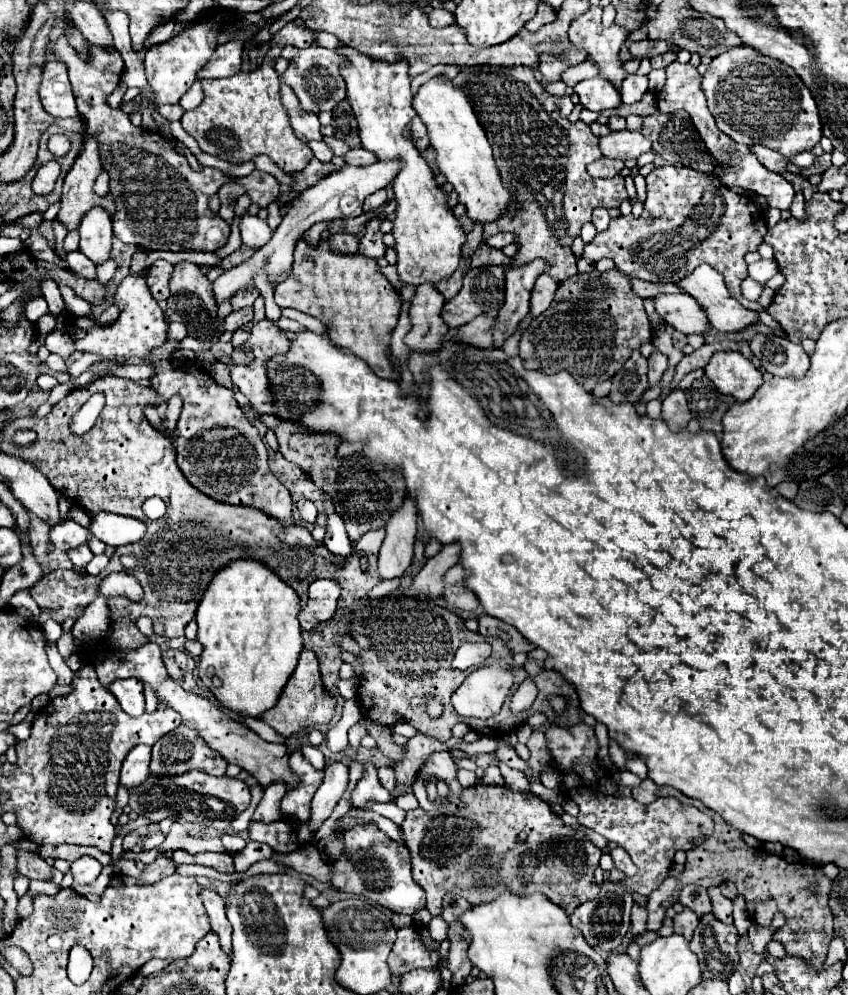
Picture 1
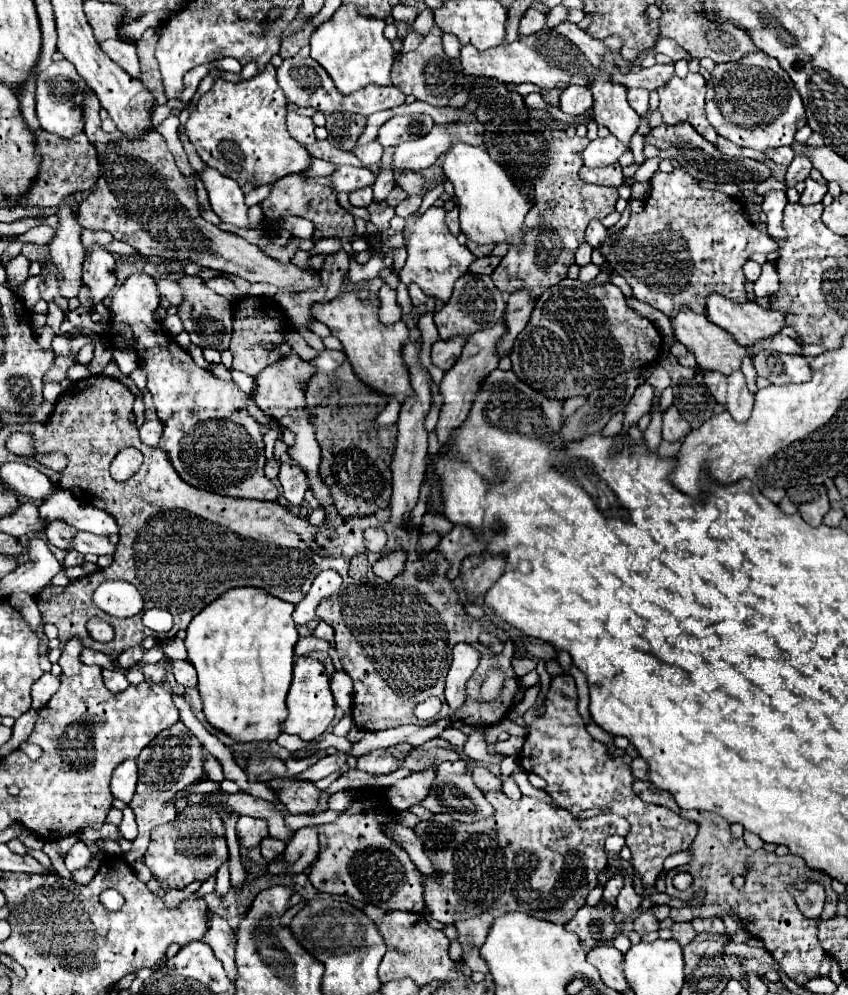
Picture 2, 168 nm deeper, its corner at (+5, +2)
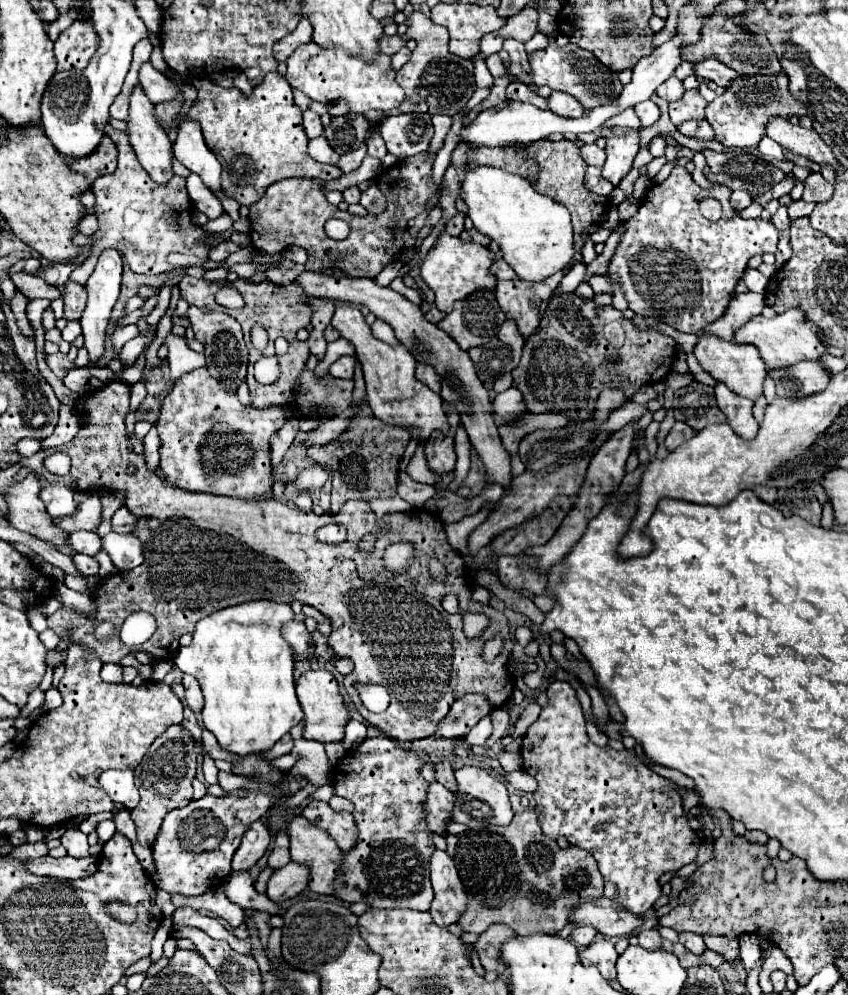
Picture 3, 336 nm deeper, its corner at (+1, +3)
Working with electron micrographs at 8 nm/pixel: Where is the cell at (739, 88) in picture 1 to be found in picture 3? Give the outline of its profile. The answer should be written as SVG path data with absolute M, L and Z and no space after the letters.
M785 71L773 73L773 75L741 75L731 81L731 85L725 89L723 95L715 97L707 105L707 121L715 129L717 141L721 141L725 147L751 147L755 149L759 141L765 137L767 123L773 117L803 117L805 105L793 97L789 91L789 77Z

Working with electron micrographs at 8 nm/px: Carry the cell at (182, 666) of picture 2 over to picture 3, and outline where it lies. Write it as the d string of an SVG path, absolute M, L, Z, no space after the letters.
M183 675L183 687L185 687L185 697L187 697L187 705L193 711L201 711L203 709L203 693L201 693L201 685L193 675Z

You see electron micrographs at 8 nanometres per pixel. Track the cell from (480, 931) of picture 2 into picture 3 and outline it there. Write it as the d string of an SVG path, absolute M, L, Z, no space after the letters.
M499 923L489 925L489 929L479 935L479 939L473 947L475 947L475 951L479 955L479 961L485 967L485 971L497 971L497 973L505 971L505 965L503 963L497 965L497 961L499 961L499 945L509 935L515 935L515 931L507 925L499 925Z

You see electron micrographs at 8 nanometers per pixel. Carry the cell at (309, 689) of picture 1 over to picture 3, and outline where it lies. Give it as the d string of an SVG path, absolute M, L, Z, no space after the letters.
M317 669L317 671L303 673L297 681L297 699L305 713L305 719L303 719L305 721L305 727L303 727L305 739L313 739L313 741L321 741L321 743L343 739L343 731L349 721L349 713L343 703L343 697L339 695L337 681L329 671Z

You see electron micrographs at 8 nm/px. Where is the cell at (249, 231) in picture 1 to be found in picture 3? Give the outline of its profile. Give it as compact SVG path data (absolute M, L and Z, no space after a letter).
M181 117L179 125L179 135L177 141L173 143L173 155L193 173L197 173L203 183L217 195L223 193L225 189L221 187L221 163L217 161L215 153L205 145L201 129L195 121Z

